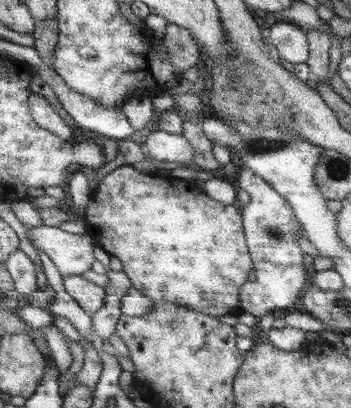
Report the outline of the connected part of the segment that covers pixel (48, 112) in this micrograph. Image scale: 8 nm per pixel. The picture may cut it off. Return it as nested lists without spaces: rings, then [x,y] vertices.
[[[33,93],[30,97],[30,106],[39,127],[53,131],[53,134],[59,136],[63,142],[67,142],[71,138],[73,128],[67,126],[47,98],[38,93]]]

